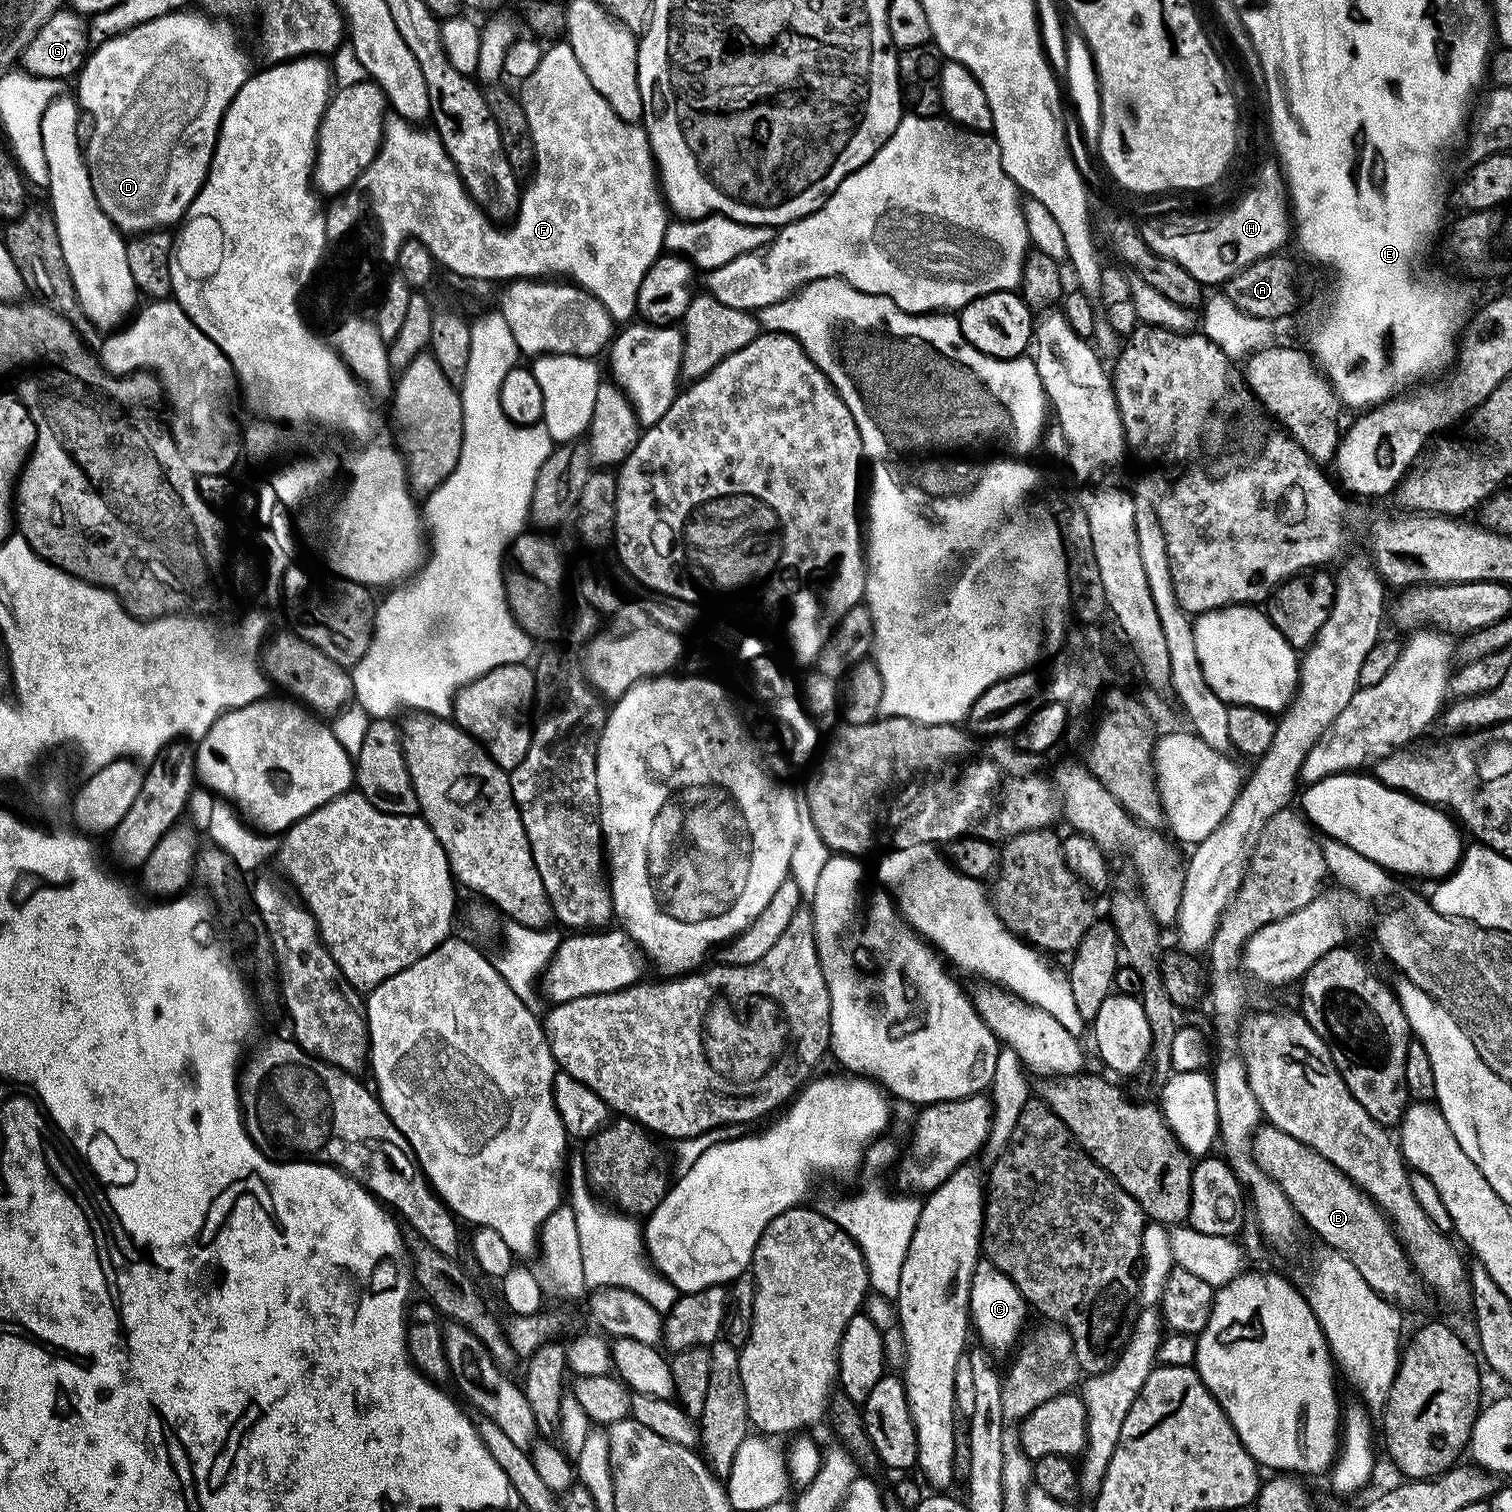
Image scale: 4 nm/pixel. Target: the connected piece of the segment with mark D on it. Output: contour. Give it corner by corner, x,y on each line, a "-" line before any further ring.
200,10
188,11
169,12
167,16
159,16
145,24
134,26
130,31
123,32
121,36
112,36
109,40
99,41
93,52
91,49
90,55
85,59
84,66
80,69
78,79
75,81
75,83
77,82
76,92
74,91
75,99
78,101
83,115
87,119
88,116
92,119
92,133
86,136
83,149
84,165
88,167
90,182
94,186
94,198
98,202
98,206
102,206
102,214
106,214
110,218
110,222
114,222
114,226
125,234
168,230
183,221
184,213
188,211
190,202
194,202
198,190
208,177
208,167
212,165
212,155
216,149
216,139
220,133
220,123
224,112
250,75
248,56
236,45
236,32
228,25
231,23
217,22
213,17

